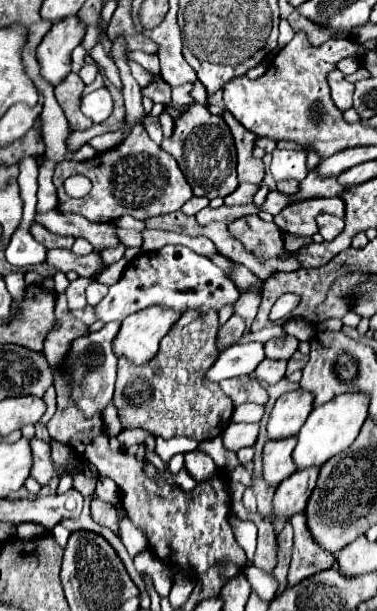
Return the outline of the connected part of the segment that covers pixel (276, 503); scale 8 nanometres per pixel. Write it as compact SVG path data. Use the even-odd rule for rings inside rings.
M305 468L305 470L297 470L295 474L291 474L289 478L285 478L275 492L273 498L273 514L277 518L291 518L297 512L303 512L309 500L309 494L313 492L313 486L317 482L317 474L319 468Z

